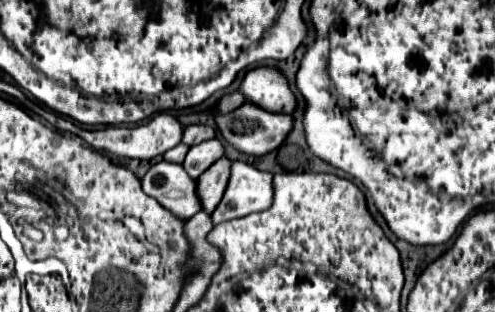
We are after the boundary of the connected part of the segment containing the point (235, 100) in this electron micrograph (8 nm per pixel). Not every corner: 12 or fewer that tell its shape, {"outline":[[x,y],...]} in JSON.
{"outline":[[241,93],[225,95],[217,109],[219,113],[229,113],[243,105]]}

